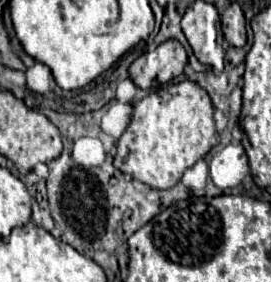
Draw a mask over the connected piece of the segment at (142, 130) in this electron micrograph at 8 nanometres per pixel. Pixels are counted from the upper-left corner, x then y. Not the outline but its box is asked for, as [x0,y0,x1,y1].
[113,81,217,189]

